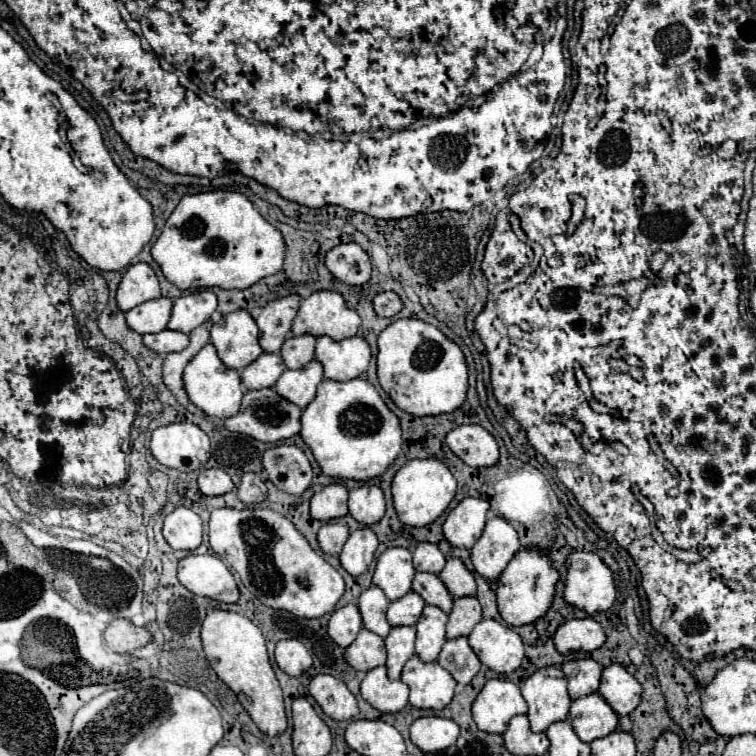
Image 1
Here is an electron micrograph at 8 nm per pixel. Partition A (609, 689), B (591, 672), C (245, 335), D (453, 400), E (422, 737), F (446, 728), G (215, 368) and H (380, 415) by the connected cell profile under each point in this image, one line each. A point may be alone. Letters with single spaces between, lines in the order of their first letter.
A
B
C
D
E F
G
H

